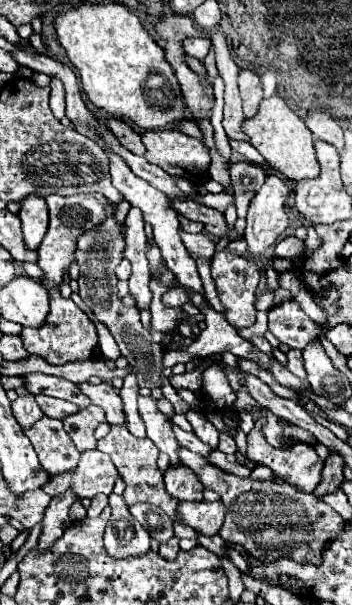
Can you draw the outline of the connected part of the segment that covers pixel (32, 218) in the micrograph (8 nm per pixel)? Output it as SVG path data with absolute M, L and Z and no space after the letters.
M30 193L22 201L18 217L22 219L22 231L28 249L38 249L48 229L48 205L44 197L40 197L38 193Z

